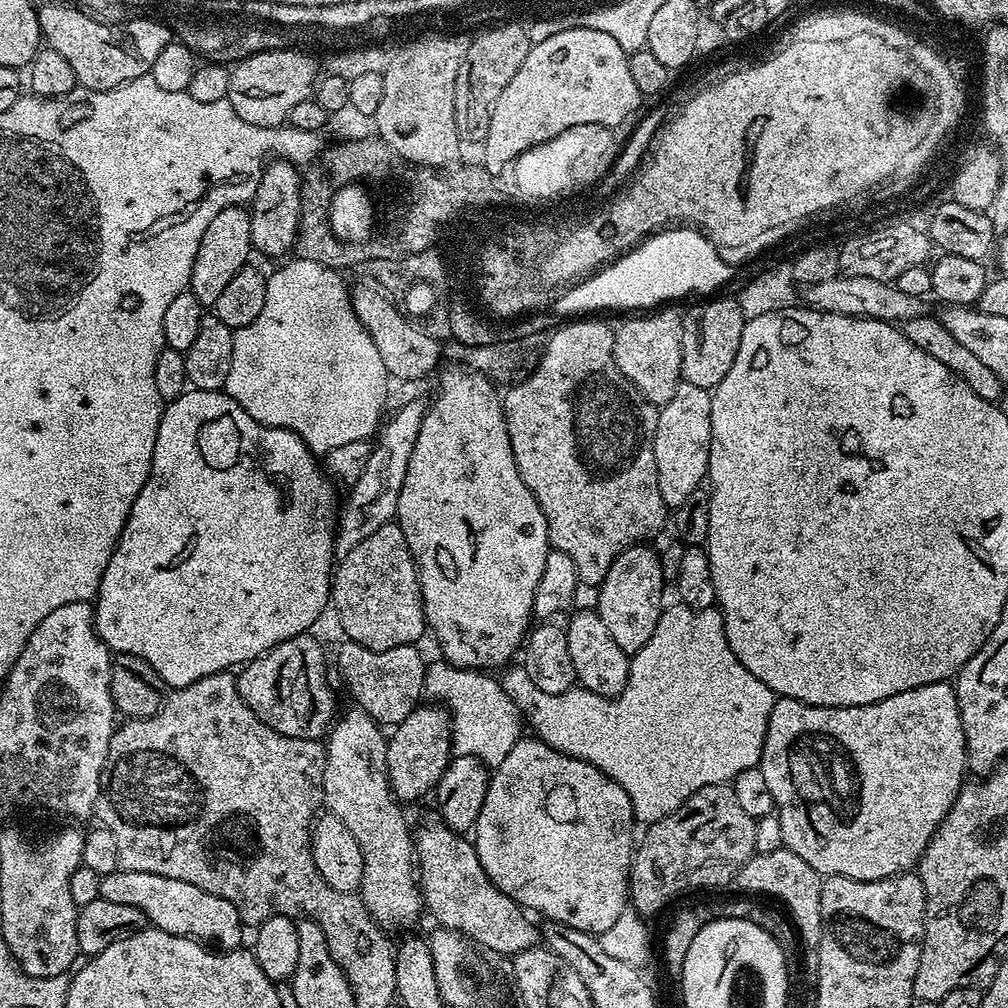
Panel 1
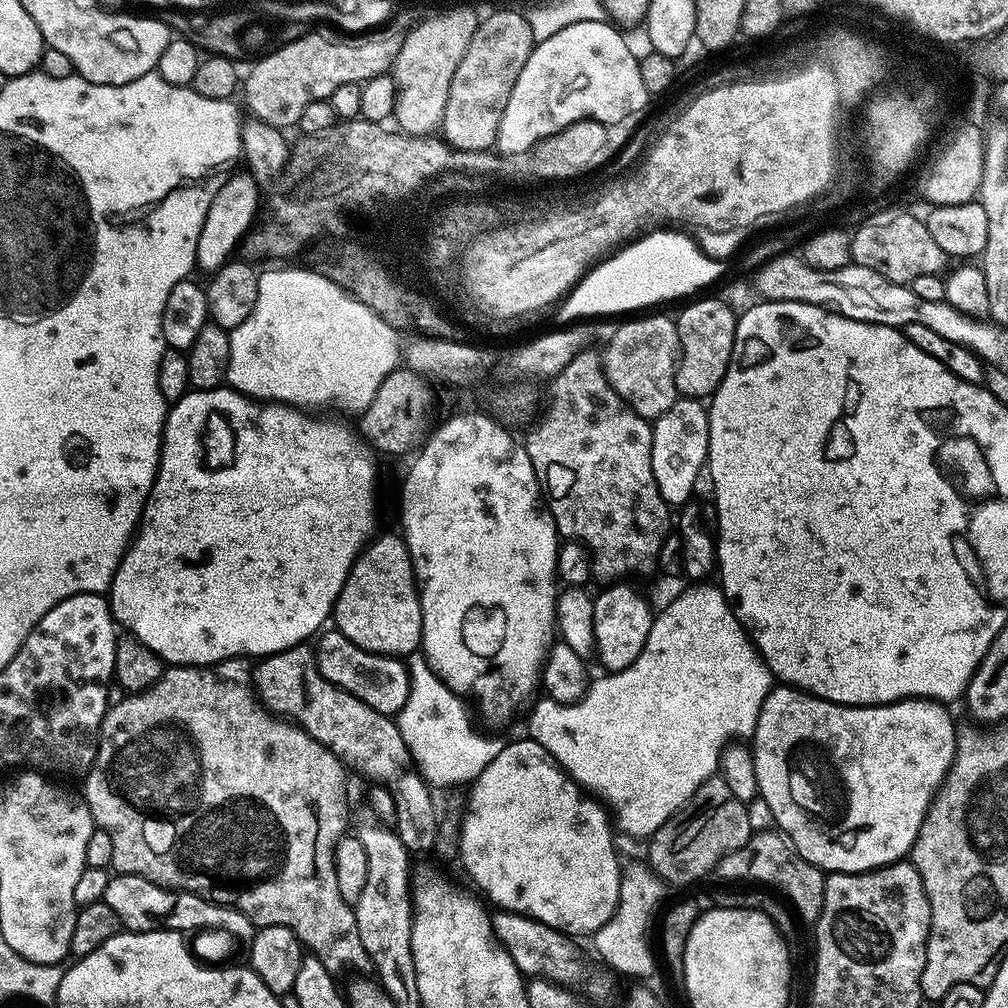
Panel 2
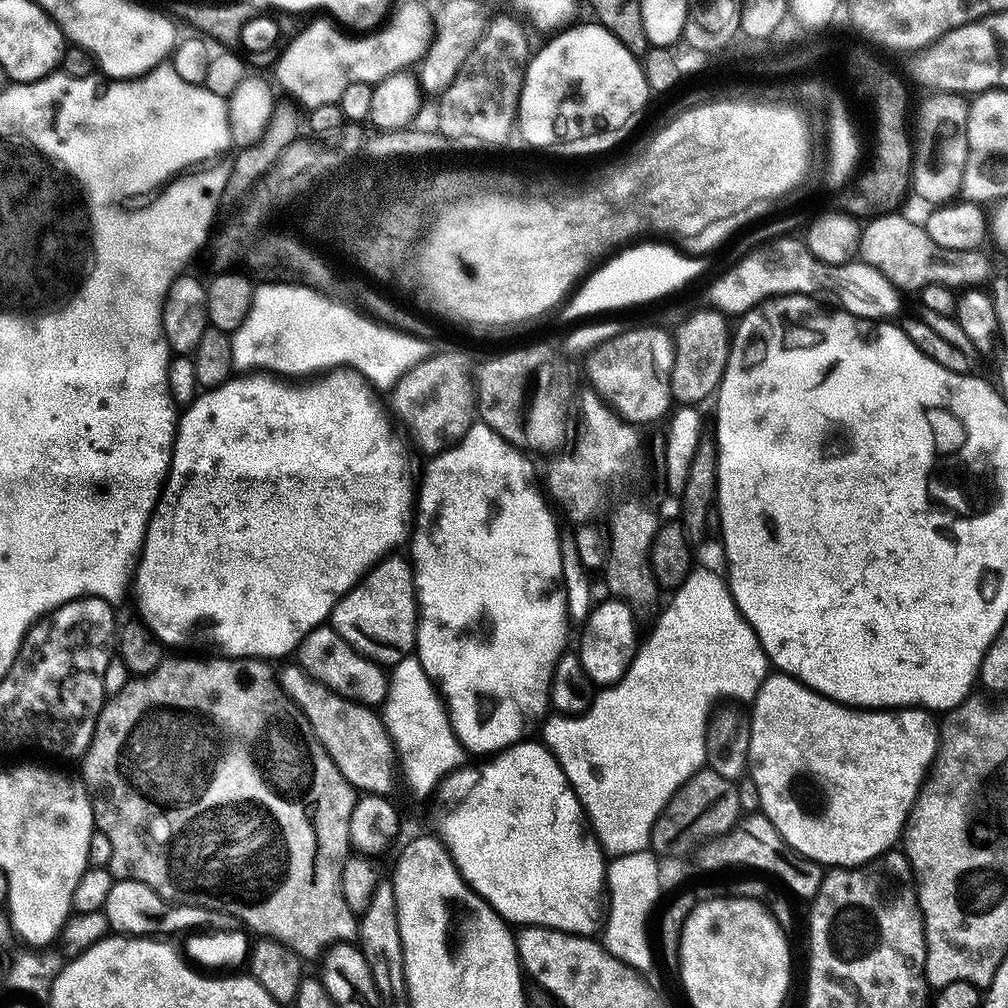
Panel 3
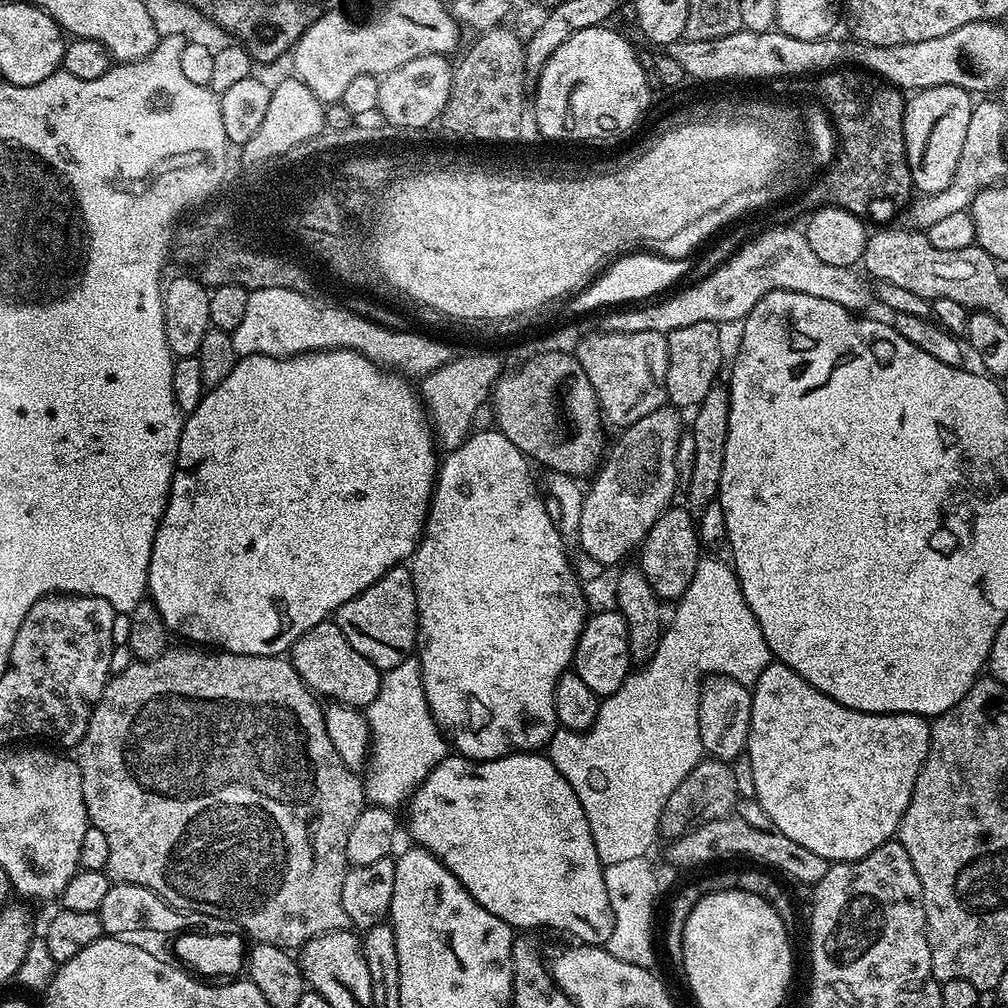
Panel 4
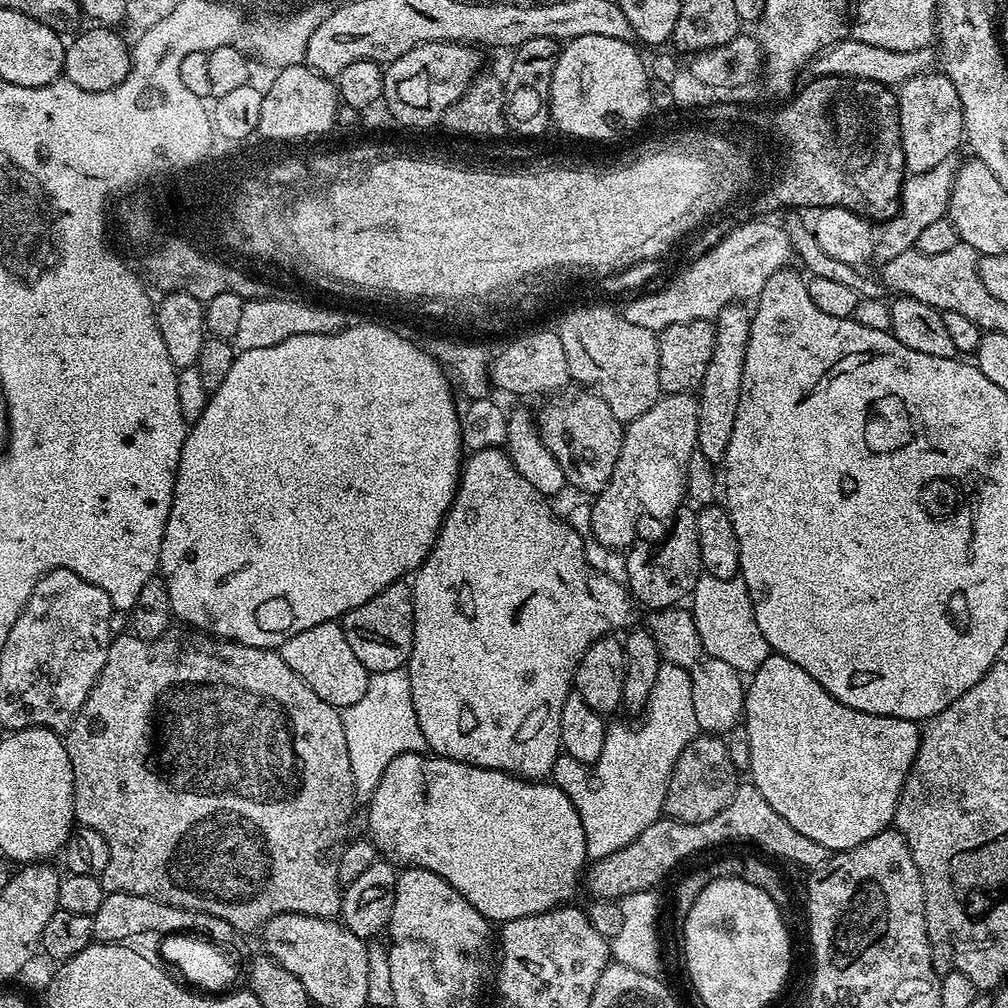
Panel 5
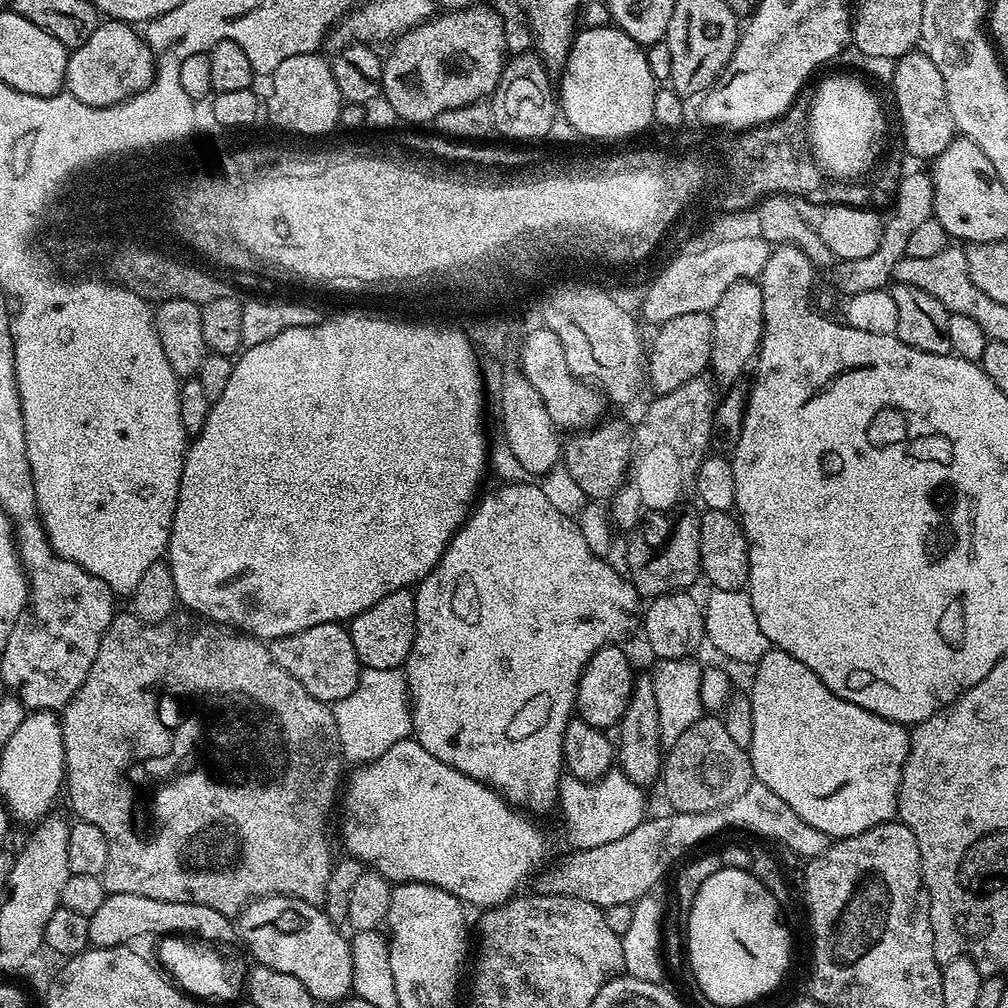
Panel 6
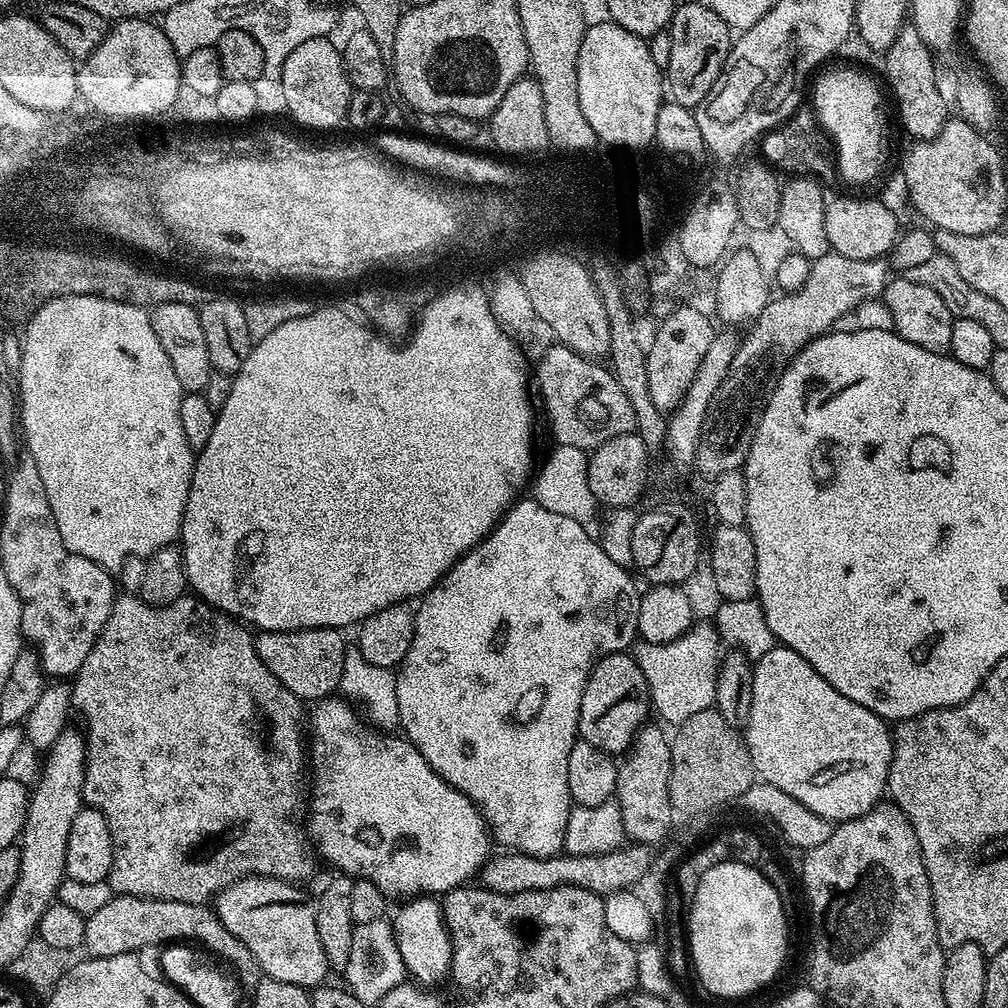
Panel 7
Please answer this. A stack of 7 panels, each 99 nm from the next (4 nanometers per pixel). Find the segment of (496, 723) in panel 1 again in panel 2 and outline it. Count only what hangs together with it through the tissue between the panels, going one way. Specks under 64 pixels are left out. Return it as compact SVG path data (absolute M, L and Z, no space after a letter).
M423 651L413 652L406 663L410 690L406 706L402 706L395 722L400 727L413 765L433 789L462 786L460 784L475 780L486 766L490 766L490 762L494 762L494 758L498 758L505 741L487 736L472 725L472 716L460 701L463 700L461 693L452 691L438 678L438 674L434 674Z

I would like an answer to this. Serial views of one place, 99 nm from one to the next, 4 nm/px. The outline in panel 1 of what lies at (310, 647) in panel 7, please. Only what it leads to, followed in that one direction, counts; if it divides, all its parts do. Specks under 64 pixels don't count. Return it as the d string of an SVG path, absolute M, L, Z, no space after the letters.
M345 639L343 643L336 652L336 668L352 695L351 703L381 726L403 722L424 696L426 660L420 657L419 647L407 644L394 646L394 650L370 650L353 640Z

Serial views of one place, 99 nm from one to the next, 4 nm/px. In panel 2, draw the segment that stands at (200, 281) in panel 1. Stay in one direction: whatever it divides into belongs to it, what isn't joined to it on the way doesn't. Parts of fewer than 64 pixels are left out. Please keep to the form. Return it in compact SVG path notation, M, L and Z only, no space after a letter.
M250 174L243 175L232 176L225 184L221 183L214 194L214 202L210 202L210 210L206 210L206 222L202 226L202 234L198 234L196 251L196 268L199 271L207 274L219 271L224 264L233 259L234 253L241 247L242 239L257 223L256 211L260 208L262 188Z

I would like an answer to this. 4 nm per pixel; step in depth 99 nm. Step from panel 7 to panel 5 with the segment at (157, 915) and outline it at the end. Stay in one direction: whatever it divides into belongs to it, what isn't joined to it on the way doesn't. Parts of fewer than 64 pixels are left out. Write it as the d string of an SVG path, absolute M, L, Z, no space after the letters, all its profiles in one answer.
M132 892L107 893L102 906L98 906L96 915L92 917L92 935L100 942L128 942L131 936L140 936L143 932L180 934L185 930L192 934L203 934L209 941L224 946L238 936L236 928L230 926L230 922L222 922L222 918L214 918L205 912L175 908L154 898L136 896Z

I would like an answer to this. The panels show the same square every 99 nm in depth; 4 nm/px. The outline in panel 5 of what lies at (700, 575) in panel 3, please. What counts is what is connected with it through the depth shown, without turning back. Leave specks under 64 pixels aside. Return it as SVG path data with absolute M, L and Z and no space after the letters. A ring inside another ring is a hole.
M707 574L701 575L700 581L696 583L696 589L692 591L690 597L690 611L700 629L703 651L707 654L709 652L709 657L729 663L730 666L734 666L744 674L751 673L760 665L761 657L759 655L739 656L739 646L728 641L731 636L736 640L743 638L744 632L740 628L752 630L756 627L752 600L748 597L748 587L744 584L743 579L723 580ZM661 663L644 718L641 728L608 731L602 754L594 765L596 773L566 754L561 754L552 767L551 783L557 784L570 798L574 810L578 810L586 850L592 860L622 850L646 826L661 819L670 774L684 747L698 734L689 669Z

